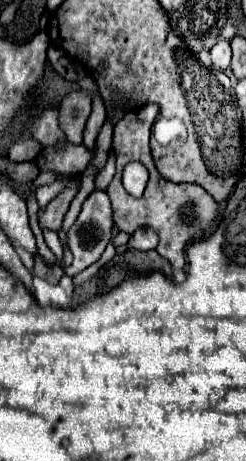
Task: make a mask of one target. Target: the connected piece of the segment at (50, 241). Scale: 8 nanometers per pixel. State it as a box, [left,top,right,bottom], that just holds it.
[44,230,64,264]

